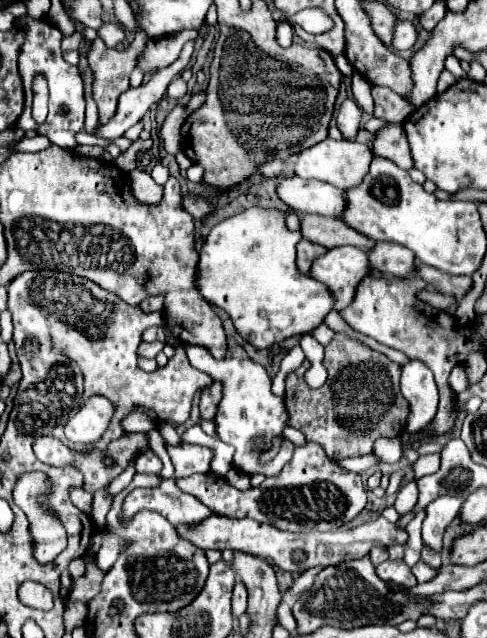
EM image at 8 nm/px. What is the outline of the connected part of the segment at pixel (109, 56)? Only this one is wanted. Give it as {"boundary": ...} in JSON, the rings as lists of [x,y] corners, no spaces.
{"boundary":[[[137,26],[135,39],[132,45],[124,51],[116,51],[104,45],[101,38],[92,41],[92,49],[88,51],[88,61],[90,61],[90,69],[94,73],[94,83],[92,83],[92,93],[94,93],[94,101],[100,109],[100,123],[108,123],[112,119],[112,115],[116,113],[116,105],[118,105],[118,97],[130,87],[128,79],[132,69],[138,65],[138,57],[142,55],[142,51],[146,49],[146,43],[150,41],[150,37]]]}

